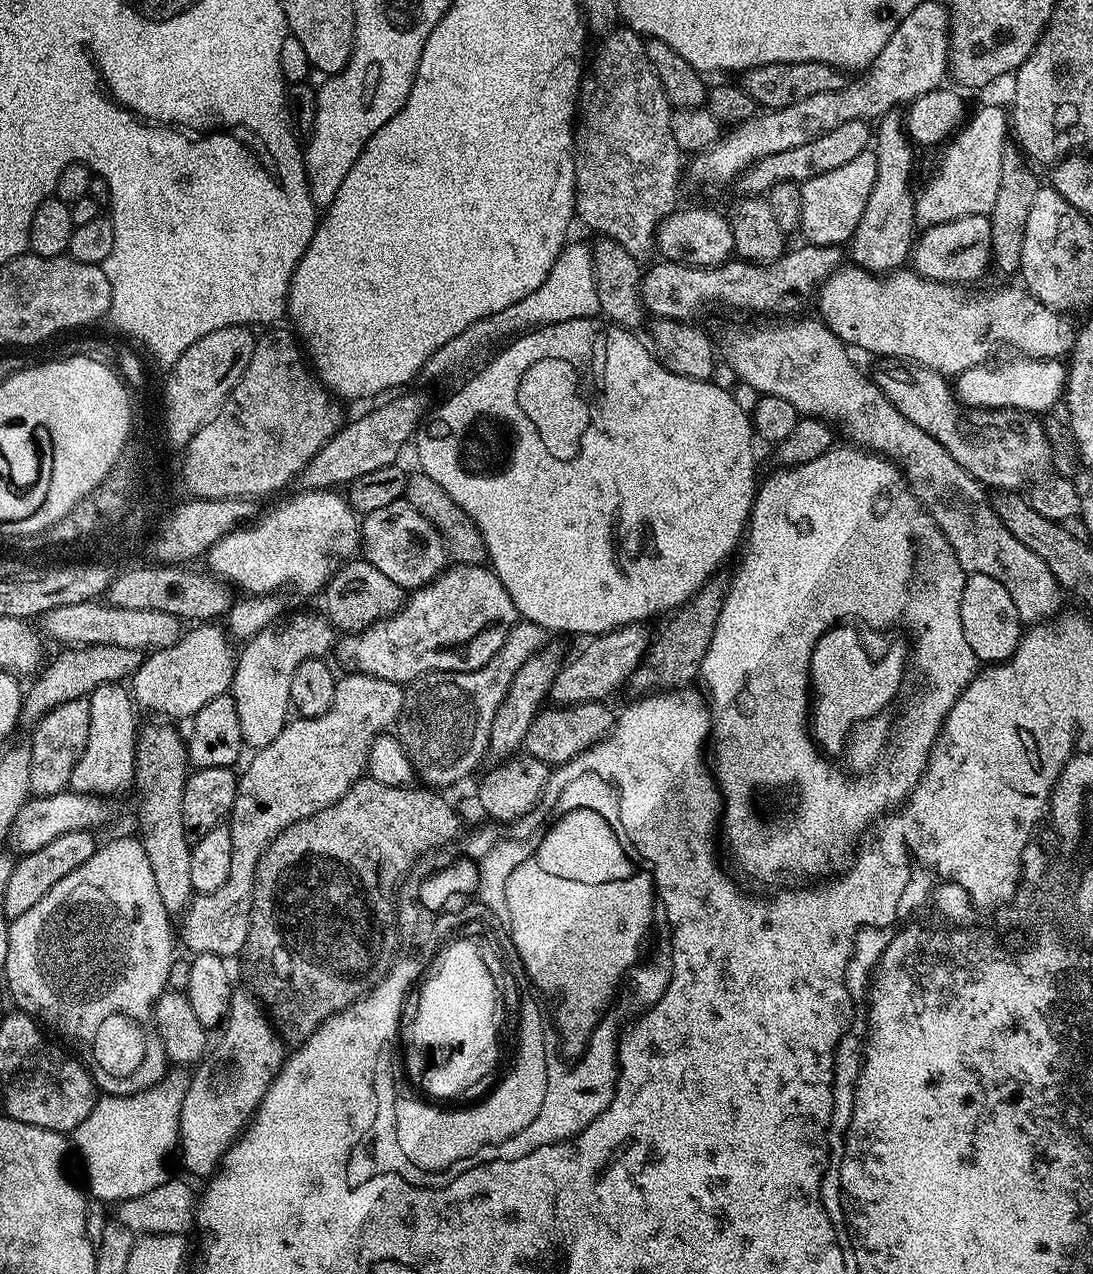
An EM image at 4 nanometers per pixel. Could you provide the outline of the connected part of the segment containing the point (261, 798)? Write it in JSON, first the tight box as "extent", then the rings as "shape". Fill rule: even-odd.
{"extent":[182,672,403,958],"shape":[[[348,672],[337,679],[334,702],[326,714],[289,719],[278,738],[253,755],[256,757],[249,762],[248,769],[239,773],[236,804],[230,813],[230,878],[218,890],[197,895],[182,916],[184,944],[189,953],[205,952],[225,958],[243,953],[252,925],[256,867],[268,845],[290,825],[338,802],[365,775],[370,741],[387,733],[391,729],[388,727],[399,721],[403,706],[401,685],[361,672]]]}

